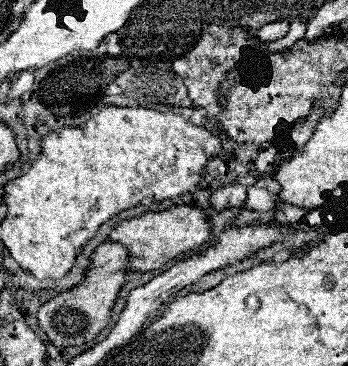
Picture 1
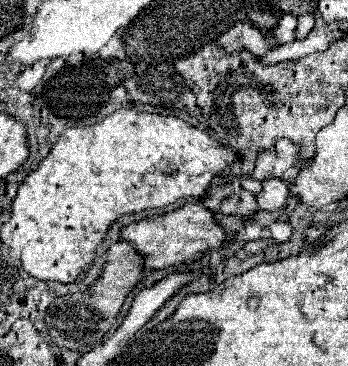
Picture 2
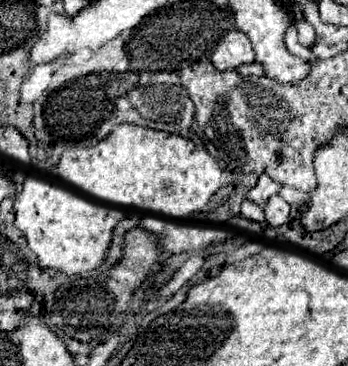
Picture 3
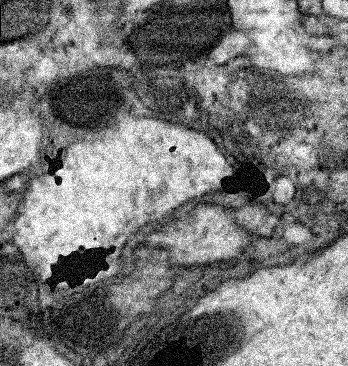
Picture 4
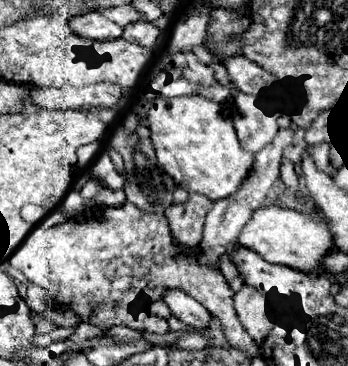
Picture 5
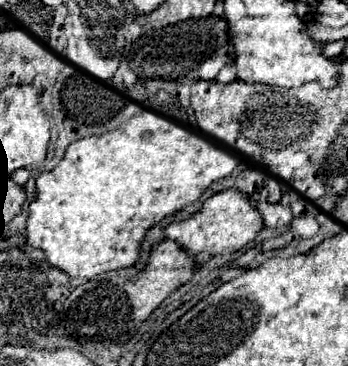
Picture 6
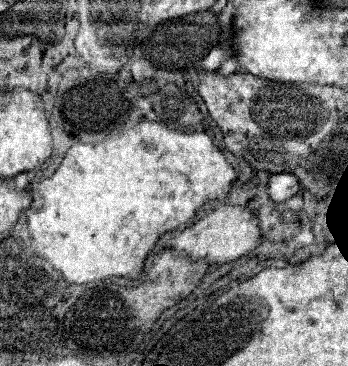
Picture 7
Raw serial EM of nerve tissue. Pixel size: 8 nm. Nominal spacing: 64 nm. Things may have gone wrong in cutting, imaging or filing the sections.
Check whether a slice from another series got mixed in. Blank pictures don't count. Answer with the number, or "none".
5

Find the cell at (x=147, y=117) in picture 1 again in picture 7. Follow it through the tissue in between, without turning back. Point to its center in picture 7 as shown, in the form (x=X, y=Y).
(x=109, y=203)

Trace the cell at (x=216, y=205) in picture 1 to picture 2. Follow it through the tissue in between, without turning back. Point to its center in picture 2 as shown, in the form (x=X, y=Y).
(x=243, y=204)

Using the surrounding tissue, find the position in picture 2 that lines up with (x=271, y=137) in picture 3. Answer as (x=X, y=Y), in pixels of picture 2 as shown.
(x=274, y=125)

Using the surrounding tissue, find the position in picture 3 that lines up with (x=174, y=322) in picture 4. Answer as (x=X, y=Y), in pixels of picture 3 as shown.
(x=177, y=309)

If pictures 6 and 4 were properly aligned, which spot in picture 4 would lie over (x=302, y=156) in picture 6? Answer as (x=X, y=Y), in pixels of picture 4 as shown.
(x=307, y=148)

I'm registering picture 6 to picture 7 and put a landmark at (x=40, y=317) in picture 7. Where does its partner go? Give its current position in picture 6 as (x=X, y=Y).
(x=43, y=311)

